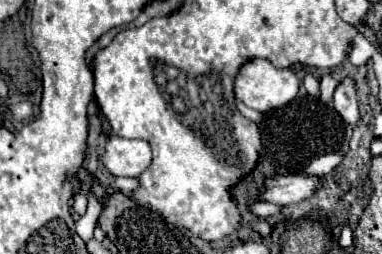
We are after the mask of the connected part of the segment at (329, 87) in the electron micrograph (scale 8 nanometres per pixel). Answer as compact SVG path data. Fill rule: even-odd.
M323 78L323 80L321 80L321 100L323 100L325 104L331 102L331 96L333 96L333 92L335 92L335 88L337 88L337 82L335 82L333 78Z

